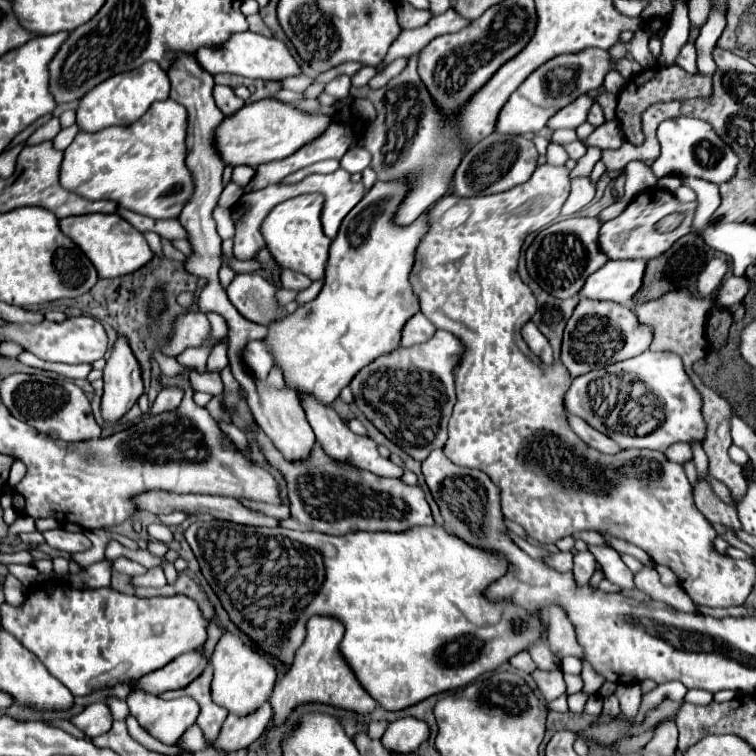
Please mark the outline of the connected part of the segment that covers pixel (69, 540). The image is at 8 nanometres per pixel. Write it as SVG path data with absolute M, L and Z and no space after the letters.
M58 527L53 531L45 531L43 533L45 541L61 551L69 551L69 553L77 553L77 551L85 551L91 547L91 541L85 537L83 532L65 531L64 527Z

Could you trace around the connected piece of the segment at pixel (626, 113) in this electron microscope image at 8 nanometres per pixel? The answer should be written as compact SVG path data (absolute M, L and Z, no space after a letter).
M671 65L671 67L653 67L653 69L643 69L641 73L637 73L635 77L631 77L631 81L625 85L625 89L619 93L619 103L617 103L617 119L623 125L625 137L629 143L639 145L645 141L643 129L641 129L641 115L649 105L655 103L663 103L663 101L677 101L677 97L681 97L681 93L689 93L689 89L677 89L677 83L691 83L691 97L701 97L701 99L709 99L713 95L713 87L711 87L711 77L703 77L703 75L691 75L685 69Z

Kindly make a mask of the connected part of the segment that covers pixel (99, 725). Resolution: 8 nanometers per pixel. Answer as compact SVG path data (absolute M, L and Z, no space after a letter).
M93 703L89 707L85 707L77 717L71 719L89 739L97 737L97 735L103 735L111 729L111 723L113 723L113 717L111 717L111 711L105 703Z

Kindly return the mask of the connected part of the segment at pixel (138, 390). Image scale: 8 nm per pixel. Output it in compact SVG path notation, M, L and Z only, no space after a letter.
M123 335L117 337L111 349L111 357L103 369L105 393L101 401L103 417L115 421L123 417L135 403L137 397L143 393L143 377L141 365L129 345L129 339Z

